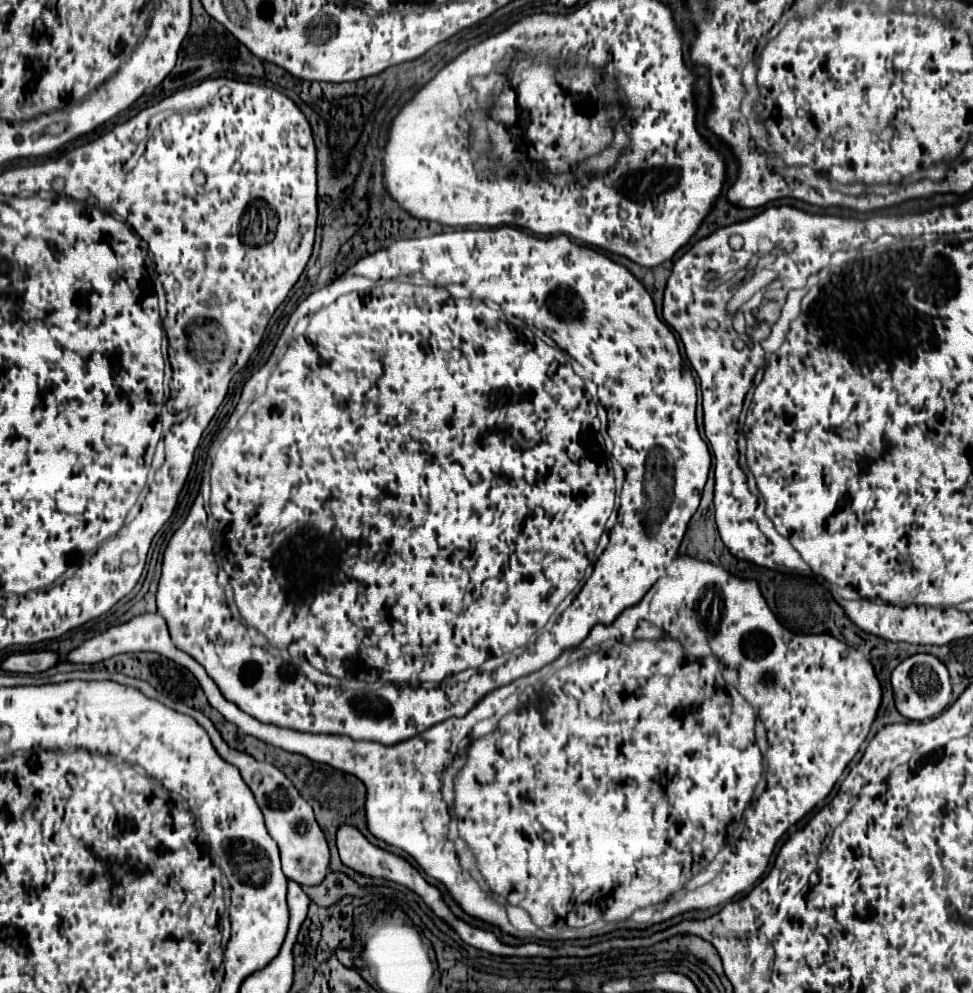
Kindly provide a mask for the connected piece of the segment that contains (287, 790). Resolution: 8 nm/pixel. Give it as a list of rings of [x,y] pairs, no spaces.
[[[193,711],[191,717],[209,733],[211,743],[213,743],[215,751],[219,753],[219,757],[223,757],[227,763],[235,765],[239,769],[243,781],[251,789],[251,793],[253,793],[253,797],[255,797],[255,801],[257,801],[257,805],[265,817],[267,831],[275,839],[275,843],[279,845],[283,873],[289,879],[297,881],[299,885],[321,883],[321,879],[327,875],[327,867],[329,867],[329,847],[327,847],[327,841],[325,841],[321,827],[315,821],[313,809],[301,797],[301,793],[297,791],[293,781],[285,773],[281,773],[275,765],[271,765],[267,761],[257,761],[249,753],[243,753],[243,751],[229,747],[223,741],[223,737],[219,735],[219,731],[215,729],[215,725],[201,711]]]

